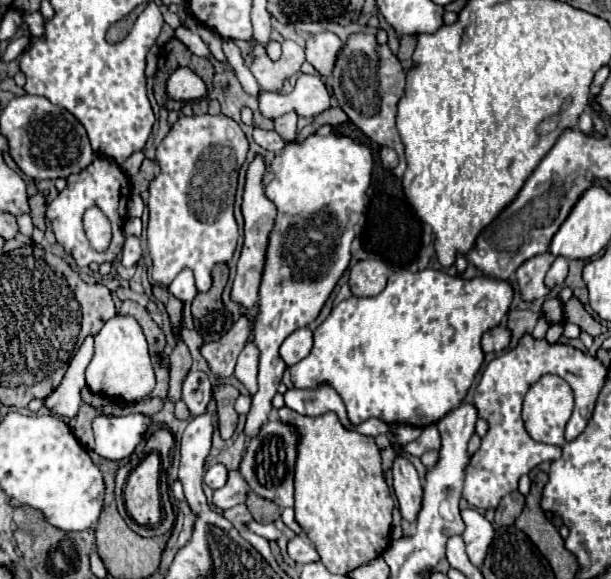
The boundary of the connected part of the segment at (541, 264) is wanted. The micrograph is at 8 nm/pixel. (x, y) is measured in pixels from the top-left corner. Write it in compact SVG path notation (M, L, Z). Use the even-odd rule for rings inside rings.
M544 252L542 256L534 256L526 260L526 264L522 264L516 270L516 278L522 288L524 300L534 300L534 298L550 294L550 290L544 286L544 276L550 270L552 262L554 262L554 256L550 252Z

